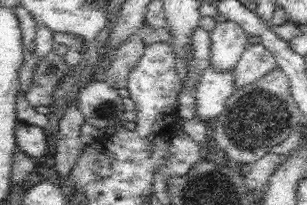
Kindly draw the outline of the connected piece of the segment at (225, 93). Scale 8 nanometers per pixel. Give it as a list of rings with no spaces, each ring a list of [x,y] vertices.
[[[213,67],[203,71],[197,85],[192,91],[195,93],[195,117],[210,124],[225,109],[226,101],[234,92],[233,72],[216,71]]]

